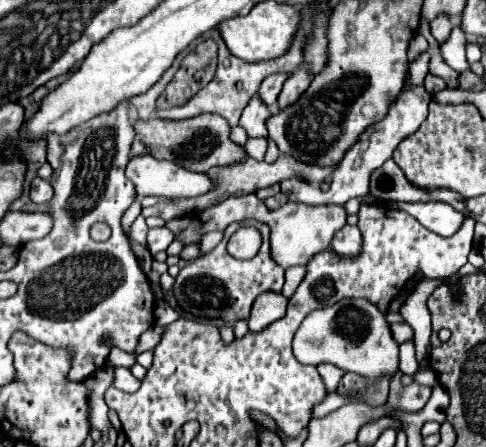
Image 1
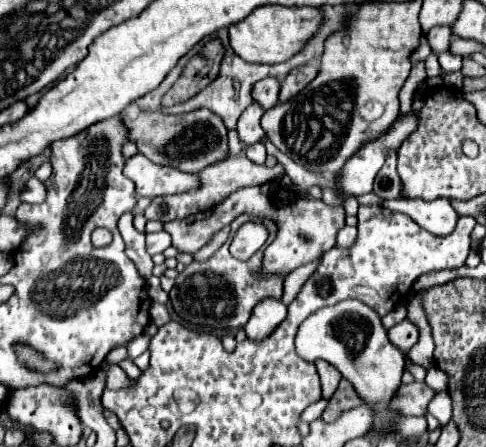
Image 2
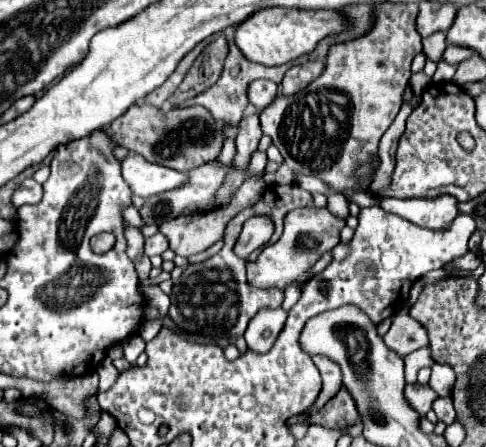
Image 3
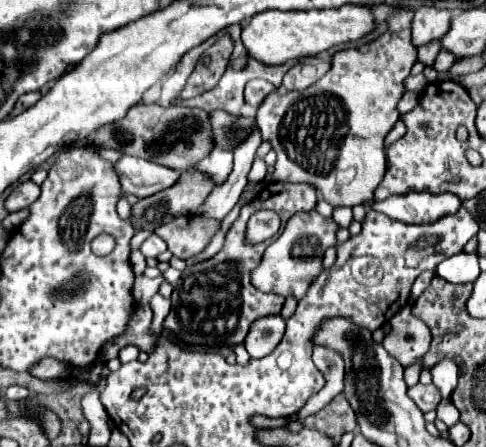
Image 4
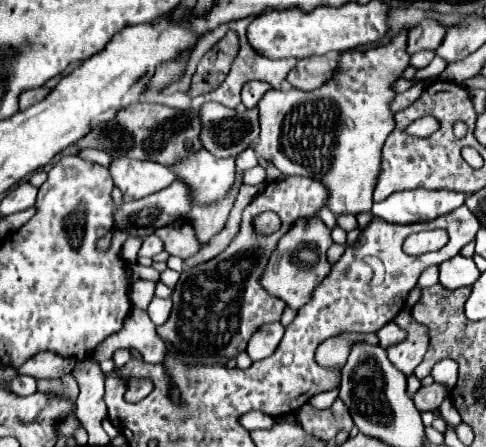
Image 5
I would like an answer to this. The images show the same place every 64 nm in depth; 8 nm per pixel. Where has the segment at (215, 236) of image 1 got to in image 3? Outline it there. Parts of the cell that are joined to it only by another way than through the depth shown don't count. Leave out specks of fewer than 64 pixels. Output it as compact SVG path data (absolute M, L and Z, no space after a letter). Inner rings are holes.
M218 240L216 244L212 244L208 250L204 250L204 252L200 252L200 254L196 254L196 256L190 256L188 260L190 262L204 262L204 260L208 260L208 258L212 258L220 248L224 246L224 240Z

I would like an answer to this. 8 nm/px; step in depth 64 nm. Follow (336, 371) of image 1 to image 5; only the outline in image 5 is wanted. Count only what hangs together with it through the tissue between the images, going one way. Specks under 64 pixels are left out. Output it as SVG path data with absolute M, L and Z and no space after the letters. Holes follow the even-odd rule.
M348 333L346 338L328 338L316 348L316 362L324 368L330 368L330 370L342 370L352 344L359 341L373 345L379 343L375 333ZM332 388L328 392L320 392L320 394L312 396L310 406L314 406L314 408L330 408L336 398L338 398L338 388Z

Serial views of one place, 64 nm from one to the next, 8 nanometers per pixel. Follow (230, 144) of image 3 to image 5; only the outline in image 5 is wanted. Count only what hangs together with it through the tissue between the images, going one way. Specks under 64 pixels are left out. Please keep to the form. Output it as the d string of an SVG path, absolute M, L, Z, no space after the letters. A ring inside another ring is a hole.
M200 150L188 160L180 160L180 164L172 166L172 170L192 188L194 204L218 200L224 192L228 192L234 180L234 160L216 158L208 150Z

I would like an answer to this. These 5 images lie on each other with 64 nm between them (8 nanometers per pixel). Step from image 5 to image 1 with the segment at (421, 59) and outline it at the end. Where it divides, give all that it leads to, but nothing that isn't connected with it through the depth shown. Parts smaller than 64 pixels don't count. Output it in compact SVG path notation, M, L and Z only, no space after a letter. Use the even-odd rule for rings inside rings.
M438 14L438 16L430 22L430 28L432 28L432 36L434 36L440 44L444 44L446 38L448 38L448 34L450 34L450 30L452 30L452 20L450 20L446 14Z

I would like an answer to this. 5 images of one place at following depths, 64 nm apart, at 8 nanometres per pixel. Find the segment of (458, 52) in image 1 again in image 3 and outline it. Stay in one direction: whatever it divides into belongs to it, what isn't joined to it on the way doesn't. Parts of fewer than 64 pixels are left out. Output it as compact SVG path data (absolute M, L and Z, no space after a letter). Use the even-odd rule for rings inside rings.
M450 64L450 66L439 66L437 67L432 81L436 84L442 82L450 82L454 74L456 73L456 70L457 66L453 66L452 64Z

